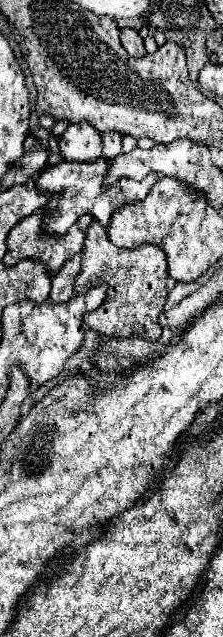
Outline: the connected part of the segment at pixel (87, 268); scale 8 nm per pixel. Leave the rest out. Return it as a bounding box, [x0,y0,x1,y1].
[73,222,169,342]

